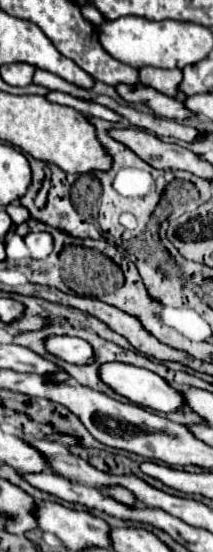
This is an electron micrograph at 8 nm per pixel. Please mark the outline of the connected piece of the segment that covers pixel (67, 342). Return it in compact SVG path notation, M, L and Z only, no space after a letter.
M50 335L44 339L44 345L46 345L46 351L66 363L92 363L92 347L88 347L88 343L84 339L78 339L78 337L56 337L56 335Z

